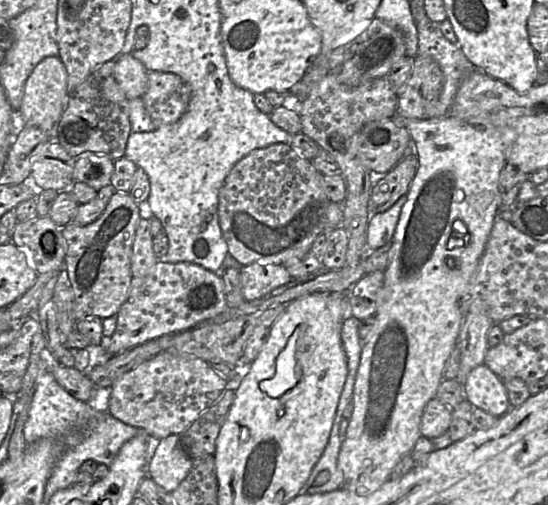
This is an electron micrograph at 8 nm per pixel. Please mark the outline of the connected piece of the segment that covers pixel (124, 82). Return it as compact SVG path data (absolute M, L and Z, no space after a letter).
M132 54L115 59L115 79L128 100L141 98L146 91L148 70Z

